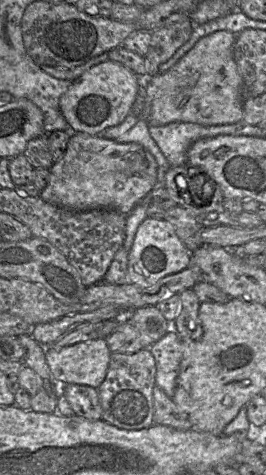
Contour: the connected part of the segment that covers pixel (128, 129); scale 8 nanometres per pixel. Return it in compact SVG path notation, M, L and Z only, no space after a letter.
M130 113L122 123L107 128L98 135L119 143L137 143L146 148L157 162L157 185L163 185L165 174L172 166L151 138L149 126L143 117Z

